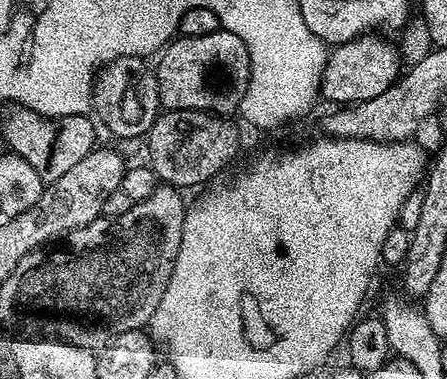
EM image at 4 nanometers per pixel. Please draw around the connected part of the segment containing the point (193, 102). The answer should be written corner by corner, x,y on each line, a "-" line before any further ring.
224,29
207,33
207,37
174,38
160,52
157,61
158,97
165,111
207,111
229,117
240,108
249,88
251,65
247,45
235,33

